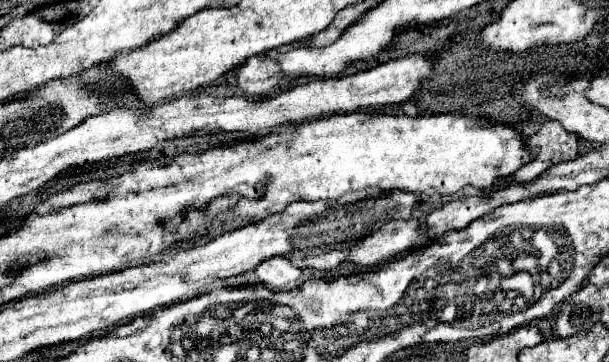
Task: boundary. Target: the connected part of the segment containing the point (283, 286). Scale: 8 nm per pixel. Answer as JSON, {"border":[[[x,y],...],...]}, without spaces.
{"border":[[[275,256],[271,260],[265,260],[255,268],[255,274],[263,284],[267,284],[271,290],[291,290],[295,288],[301,270],[293,266],[287,258]]]}

